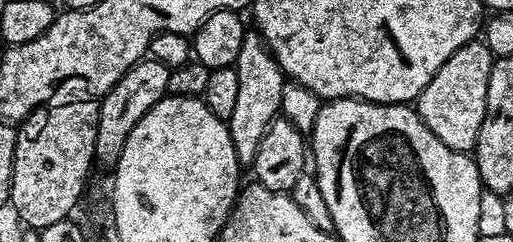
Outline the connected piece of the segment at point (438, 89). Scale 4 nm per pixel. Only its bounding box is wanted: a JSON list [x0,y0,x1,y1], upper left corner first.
[417,41,493,153]

